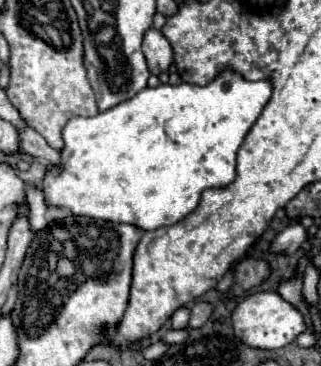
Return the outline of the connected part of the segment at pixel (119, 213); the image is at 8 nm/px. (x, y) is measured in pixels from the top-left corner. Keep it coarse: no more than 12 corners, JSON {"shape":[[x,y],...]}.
{"shape":[[268,80],[160,84],[62,130],[46,206],[142,230],[236,178]]}

